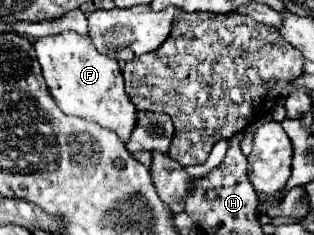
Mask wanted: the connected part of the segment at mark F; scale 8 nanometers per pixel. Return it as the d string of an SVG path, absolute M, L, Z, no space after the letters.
M62 31L58 35L36 39L34 51L42 67L46 85L64 113L78 115L102 127L114 129L122 141L130 137L130 129L134 127L136 121L136 107L124 93L122 71L118 67L118 61L94 49L90 35L80 35L76 31Z

